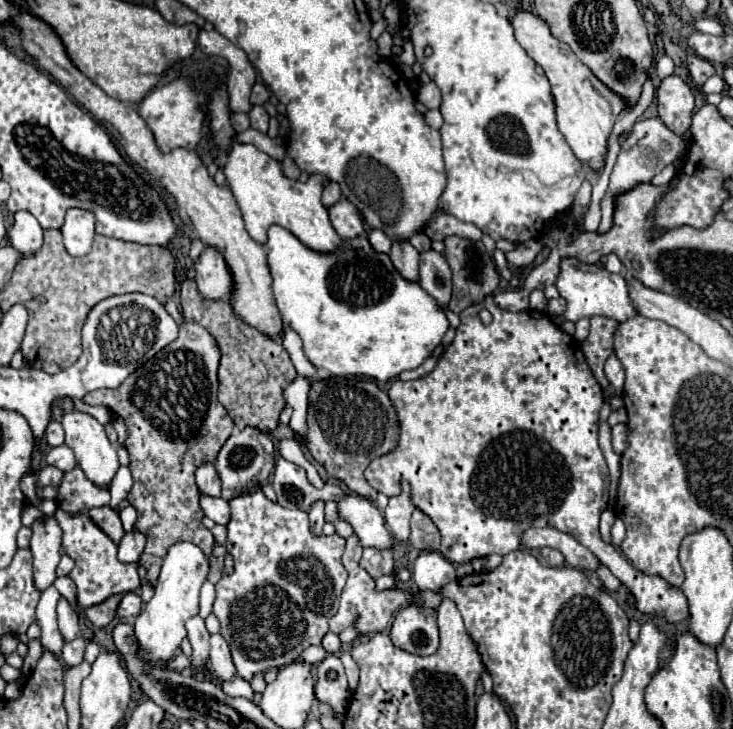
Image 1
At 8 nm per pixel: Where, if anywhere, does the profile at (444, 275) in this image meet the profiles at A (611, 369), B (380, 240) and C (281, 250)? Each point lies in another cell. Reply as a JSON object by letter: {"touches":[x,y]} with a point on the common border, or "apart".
{"A":"apart","B":"apart","C":{"touches":[431,296]}}

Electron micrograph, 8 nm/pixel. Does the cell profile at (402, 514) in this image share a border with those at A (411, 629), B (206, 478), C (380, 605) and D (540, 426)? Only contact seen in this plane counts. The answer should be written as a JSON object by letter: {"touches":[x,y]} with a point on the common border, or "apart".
{"A":"apart","B":"apart","C":"apart","D":{"touches":[410,492]}}

